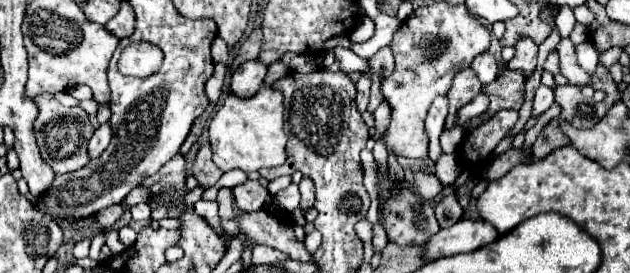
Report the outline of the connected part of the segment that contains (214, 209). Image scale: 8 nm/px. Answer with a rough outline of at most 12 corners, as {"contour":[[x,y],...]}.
{"contour":[[198,200],[194,210],[214,232],[230,236],[218,216],[216,200]]}

